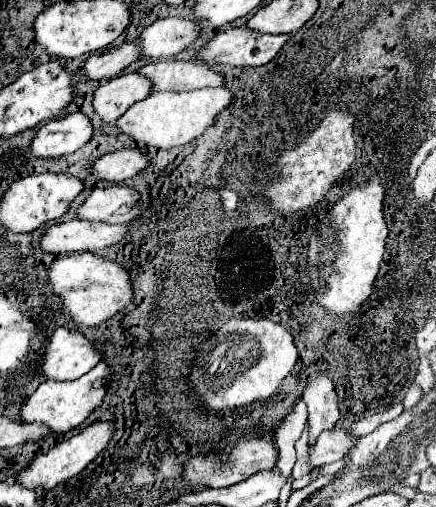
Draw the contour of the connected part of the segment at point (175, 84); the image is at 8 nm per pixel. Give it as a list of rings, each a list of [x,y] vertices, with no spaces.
[[[157,61],[141,67],[137,73],[151,81],[153,91],[191,91],[223,85],[223,77],[217,71],[195,61]]]

